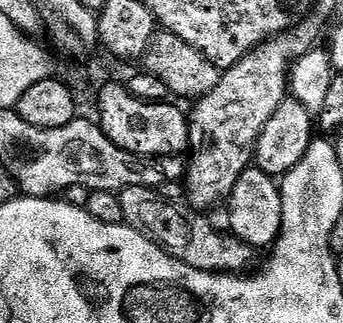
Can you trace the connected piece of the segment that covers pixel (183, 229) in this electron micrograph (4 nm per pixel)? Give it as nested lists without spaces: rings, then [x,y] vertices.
[[[144,185],[124,187],[119,198],[125,226],[164,247],[170,255],[197,271],[245,273],[254,266],[255,248],[250,243],[245,243],[232,233],[216,231],[212,228],[208,214],[196,211],[188,202],[176,203],[173,199],[164,199],[161,194],[160,190]]]

